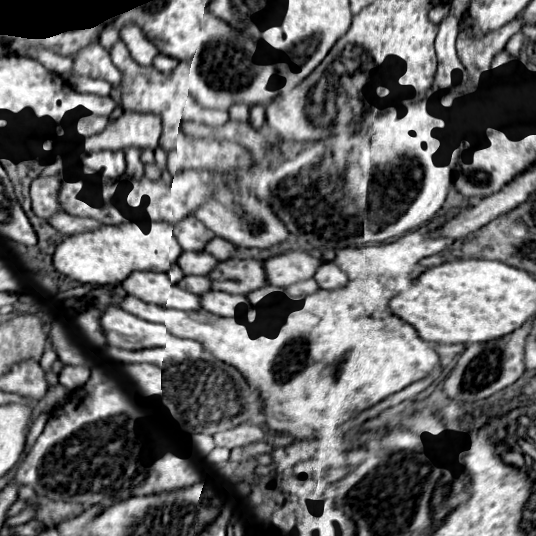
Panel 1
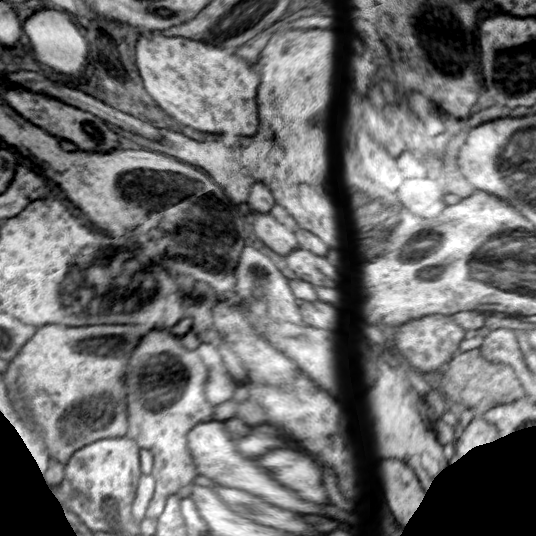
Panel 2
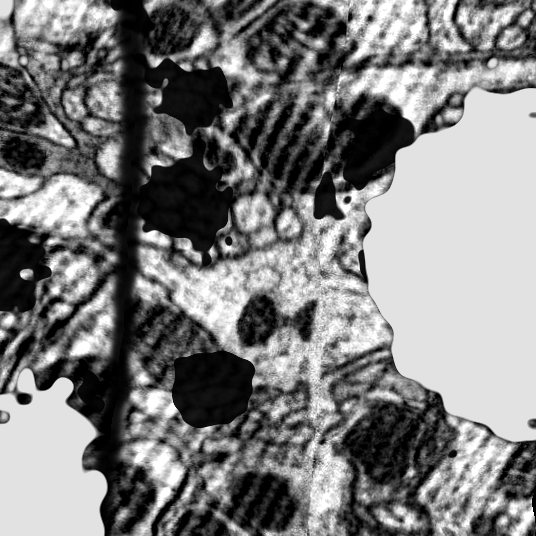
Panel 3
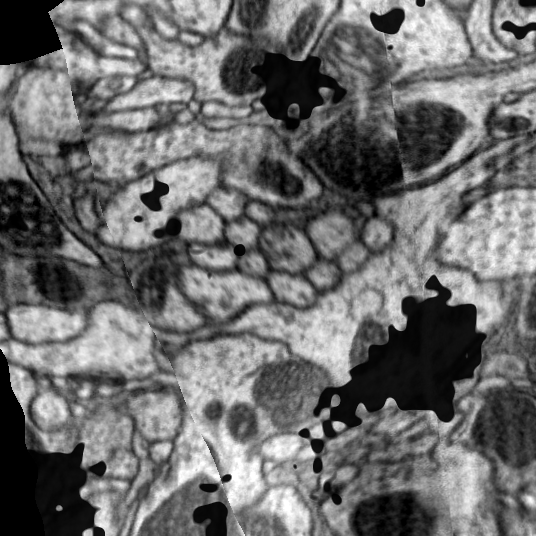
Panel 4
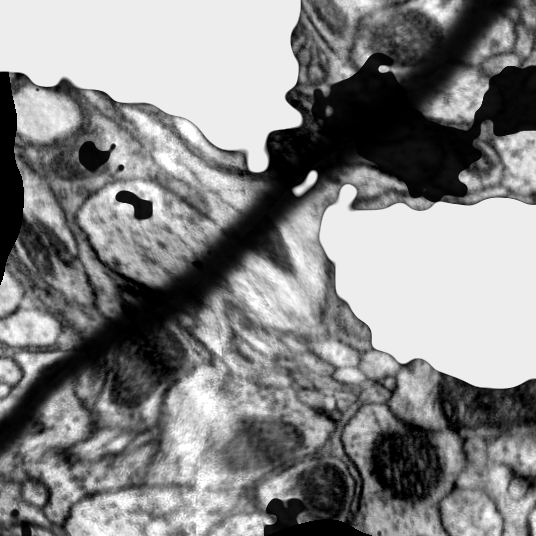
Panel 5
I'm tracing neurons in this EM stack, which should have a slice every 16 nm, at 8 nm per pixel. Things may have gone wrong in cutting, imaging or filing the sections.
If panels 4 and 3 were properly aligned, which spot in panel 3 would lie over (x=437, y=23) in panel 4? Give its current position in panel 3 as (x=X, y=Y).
(x=402, y=7)

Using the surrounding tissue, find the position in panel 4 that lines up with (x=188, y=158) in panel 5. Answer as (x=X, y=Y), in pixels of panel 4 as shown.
(x=459, y=174)

